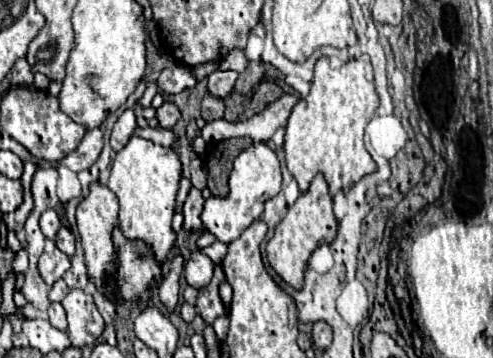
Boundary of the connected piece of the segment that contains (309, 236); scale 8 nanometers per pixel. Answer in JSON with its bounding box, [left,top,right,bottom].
[267,174,337,290]

